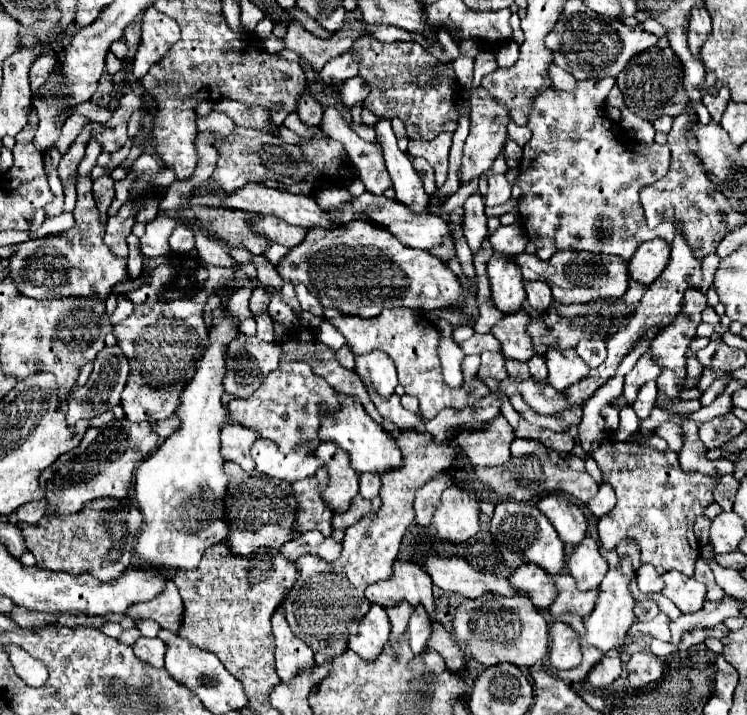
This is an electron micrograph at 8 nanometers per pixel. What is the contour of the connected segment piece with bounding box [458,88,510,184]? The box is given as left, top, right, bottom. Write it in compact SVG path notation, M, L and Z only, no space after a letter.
M478 88L470 94L470 104L472 104L472 116L470 116L472 126L470 126L470 134L464 144L462 164L458 168L460 184L468 184L472 178L486 172L492 166L494 158L500 154L504 142L508 140L506 122L510 122L510 116L506 114L506 110L502 110L502 106L498 106L498 102L490 102L490 98L486 98L486 92L482 88Z

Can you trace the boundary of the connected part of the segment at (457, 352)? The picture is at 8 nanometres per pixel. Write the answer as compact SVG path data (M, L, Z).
M446 320L438 322L438 332L440 332L440 344L438 344L438 356L442 364L442 376L444 382L450 388L460 388L462 386L462 360L464 352L452 338L452 326Z

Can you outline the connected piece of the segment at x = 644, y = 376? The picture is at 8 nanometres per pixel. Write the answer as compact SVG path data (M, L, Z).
M644 354L644 356L636 362L636 366L626 374L624 394L622 394L624 400L626 400L626 404L632 406L632 404L634 404L634 398L636 398L636 394L638 394L638 390L640 390L640 386L642 386L644 382L656 380L656 378L660 376L660 372L662 372L662 370L658 370L658 366L654 366L654 362L648 360L648 354Z

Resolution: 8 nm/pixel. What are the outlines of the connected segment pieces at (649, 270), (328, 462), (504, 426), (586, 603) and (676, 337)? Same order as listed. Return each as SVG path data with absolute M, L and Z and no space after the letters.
M650 240L638 246L636 254L628 262L628 272L632 280L640 284L650 284L662 270L666 268L666 262L670 260L670 244L666 240Z
M322 442L316 450L316 458L322 460L328 470L328 484L322 490L322 500L334 514L348 510L350 500L358 494L358 474L350 466L344 450L338 450L334 442Z
M498 414L484 430L462 430L454 438L454 448L470 458L474 466L502 466L510 458L512 426Z
M570 574L554 576L554 582L558 588L558 596L554 604L548 608L548 614L552 618L564 616L564 614L578 614L580 618L588 618L588 614L592 614L598 600L598 590L580 592L576 588L574 578L570 578Z
M688 290L682 314L678 314L674 322L652 340L650 354L662 370L686 370L686 348L696 336L704 308L706 296L698 290Z

